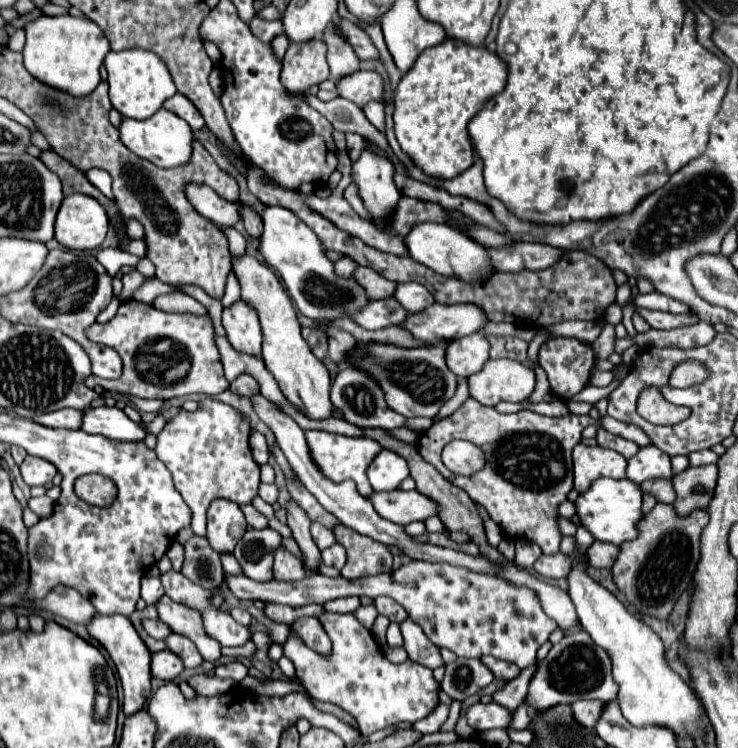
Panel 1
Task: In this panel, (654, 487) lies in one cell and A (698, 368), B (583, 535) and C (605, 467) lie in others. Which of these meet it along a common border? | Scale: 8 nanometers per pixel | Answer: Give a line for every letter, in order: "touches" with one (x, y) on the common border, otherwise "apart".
A: apart
B: apart
C: apart

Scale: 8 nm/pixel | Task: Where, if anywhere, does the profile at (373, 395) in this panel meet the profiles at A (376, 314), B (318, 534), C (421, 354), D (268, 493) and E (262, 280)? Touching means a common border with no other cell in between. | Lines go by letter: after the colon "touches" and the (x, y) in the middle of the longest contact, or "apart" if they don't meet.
A: apart
B: apart
C: touches (381, 389)
D: apart
E: touches (330, 395)

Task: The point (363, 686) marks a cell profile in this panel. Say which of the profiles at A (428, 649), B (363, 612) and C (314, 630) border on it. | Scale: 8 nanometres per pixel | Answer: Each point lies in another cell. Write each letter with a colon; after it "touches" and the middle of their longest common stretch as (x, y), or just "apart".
A: touches (420, 664)
B: touches (360, 621)
C: touches (310, 647)

